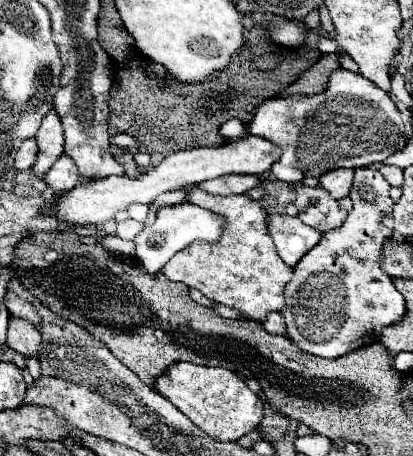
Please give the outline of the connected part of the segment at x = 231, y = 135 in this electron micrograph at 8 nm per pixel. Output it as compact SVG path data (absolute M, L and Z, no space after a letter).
M236 119L232 121L226 121L222 127L220 127L220 133L226 137L226 139L236 139L236 137L240 137L240 135L244 135L246 133L246 129L242 129L242 123L238 123Z

